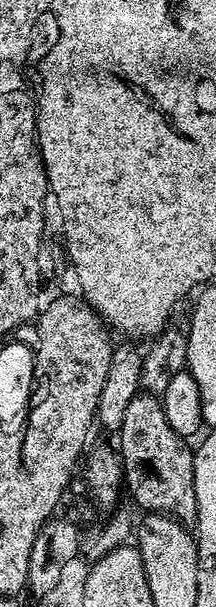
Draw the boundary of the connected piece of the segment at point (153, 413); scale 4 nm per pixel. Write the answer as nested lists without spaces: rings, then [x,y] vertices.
[[[139,392],[125,409],[122,427],[116,431],[116,450],[122,459],[122,473],[124,486],[134,497],[138,506],[143,506],[143,511],[151,514],[166,514],[170,518],[183,524],[194,524],[198,521],[196,508],[196,484],[194,483],[194,450],[185,437],[177,435],[172,430],[164,414],[164,408],[157,397],[154,398],[145,392]]]

